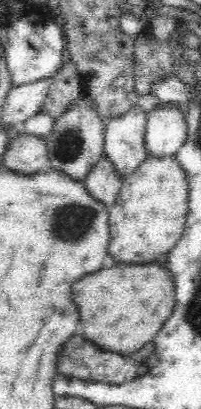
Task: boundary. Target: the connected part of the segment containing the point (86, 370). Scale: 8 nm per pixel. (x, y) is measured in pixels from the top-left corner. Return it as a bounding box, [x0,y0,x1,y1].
[56,333,138,385]

